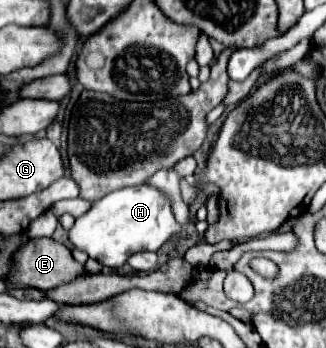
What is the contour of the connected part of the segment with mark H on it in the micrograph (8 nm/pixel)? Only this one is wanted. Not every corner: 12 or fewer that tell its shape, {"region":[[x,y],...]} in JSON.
{"region":[[153,185],[113,191],[69,239],[103,267],[181,233]]}

